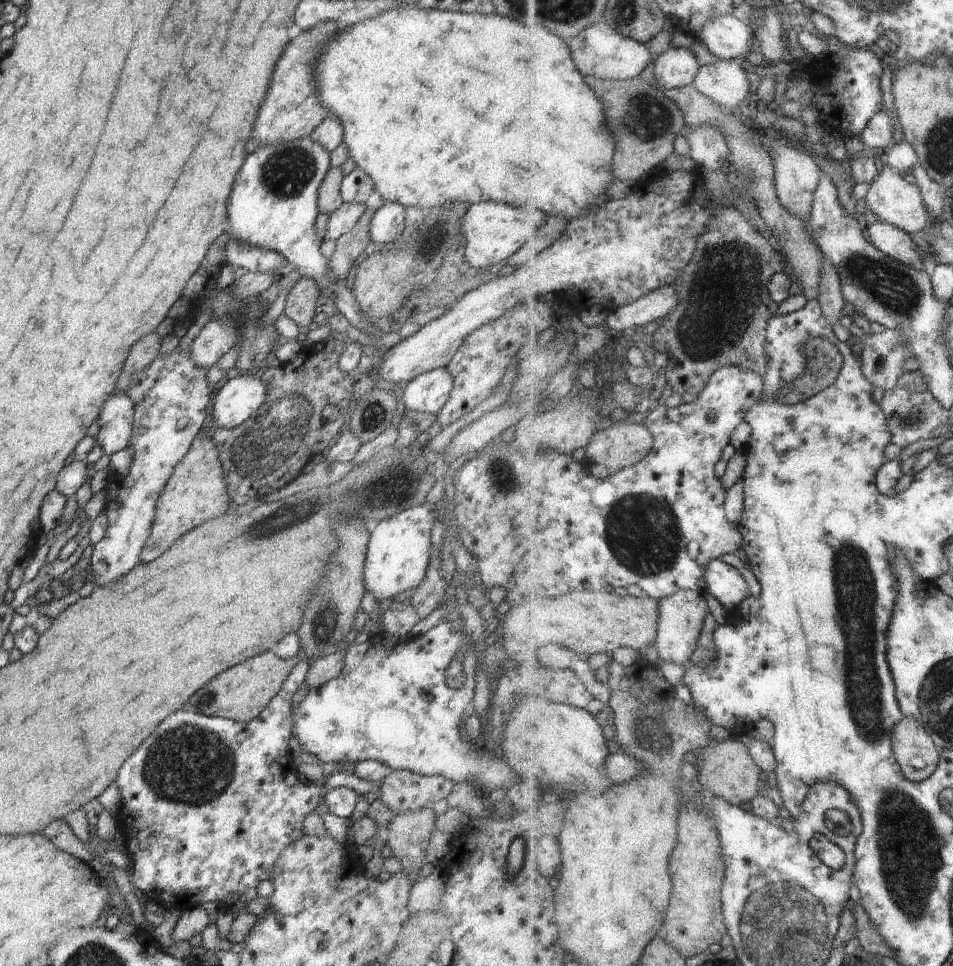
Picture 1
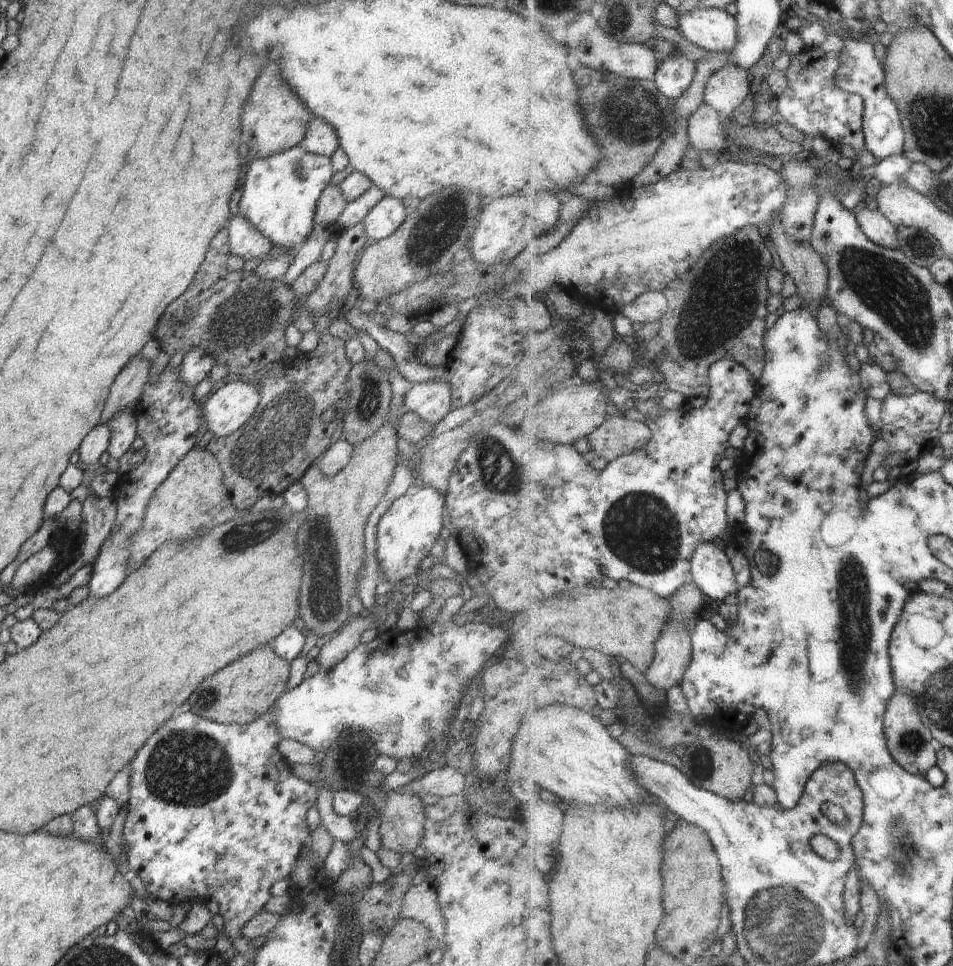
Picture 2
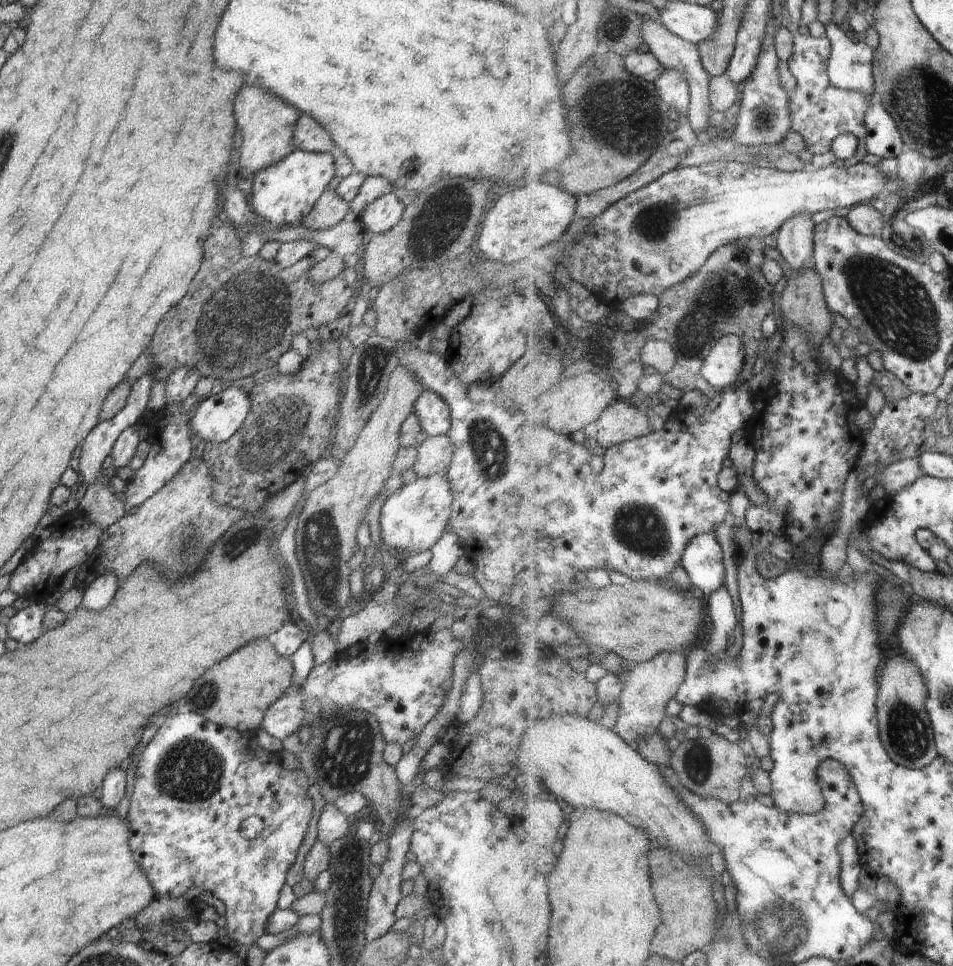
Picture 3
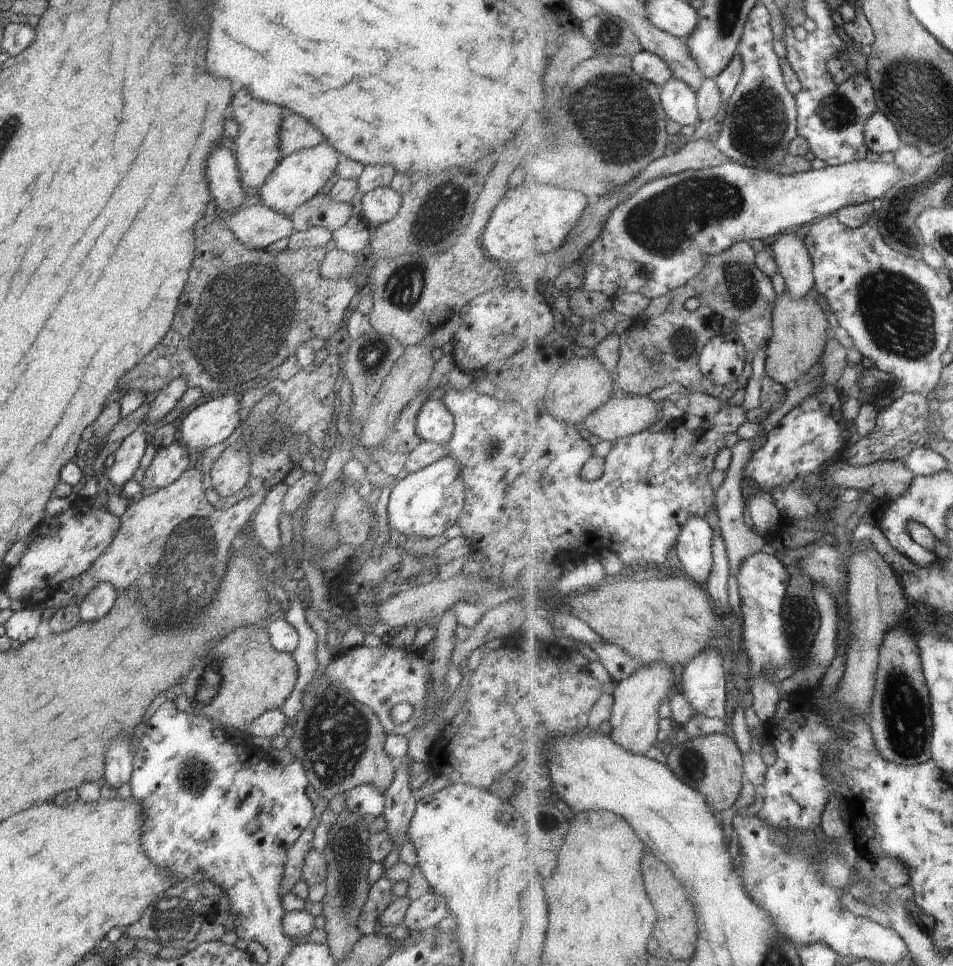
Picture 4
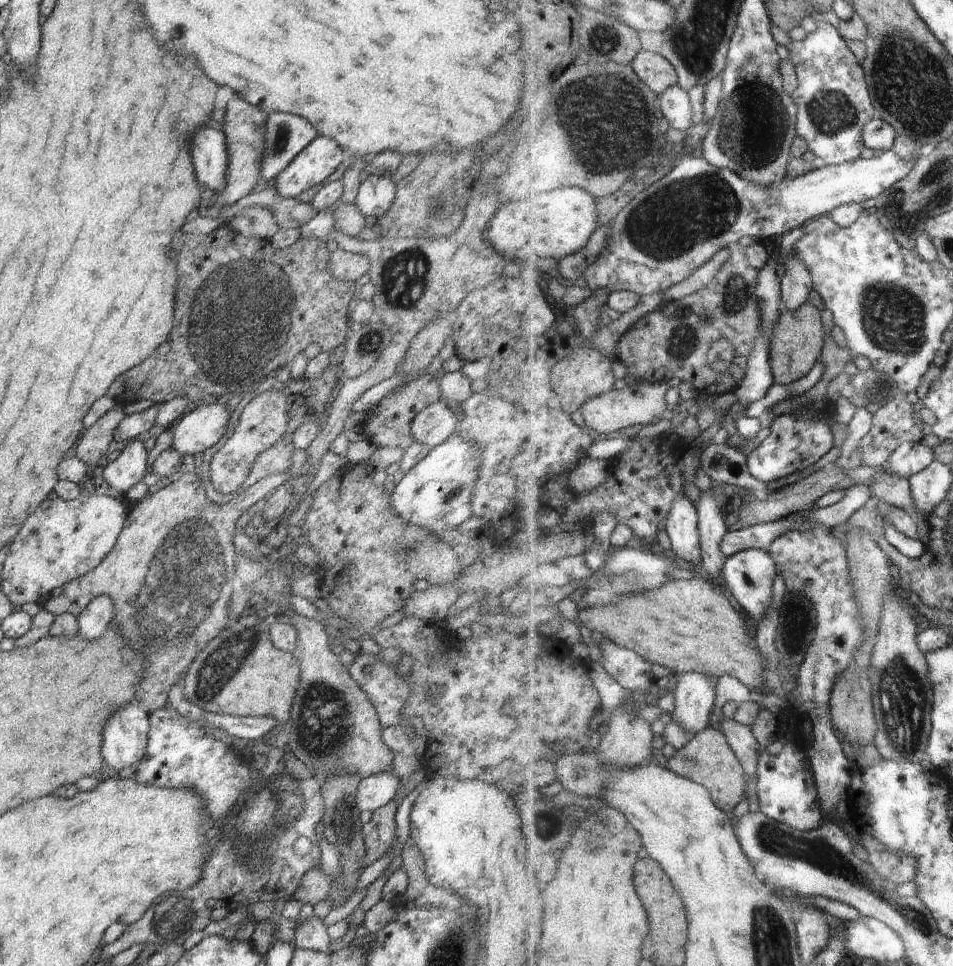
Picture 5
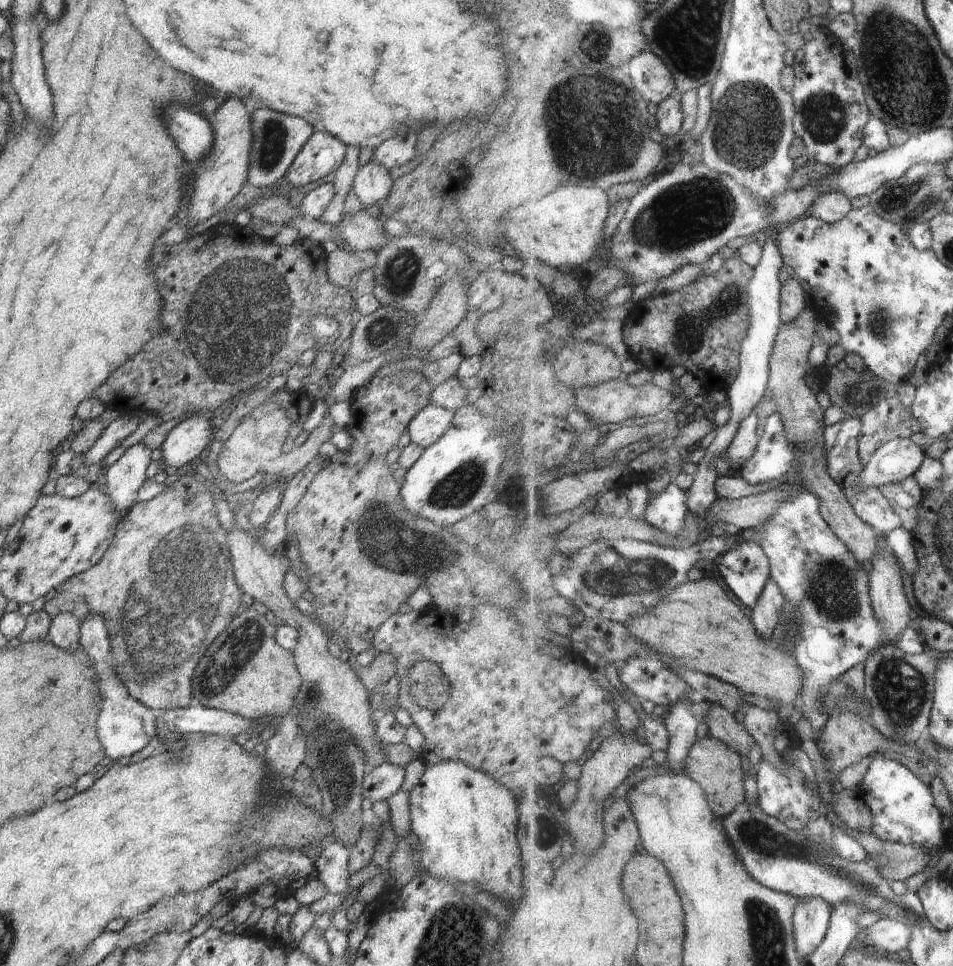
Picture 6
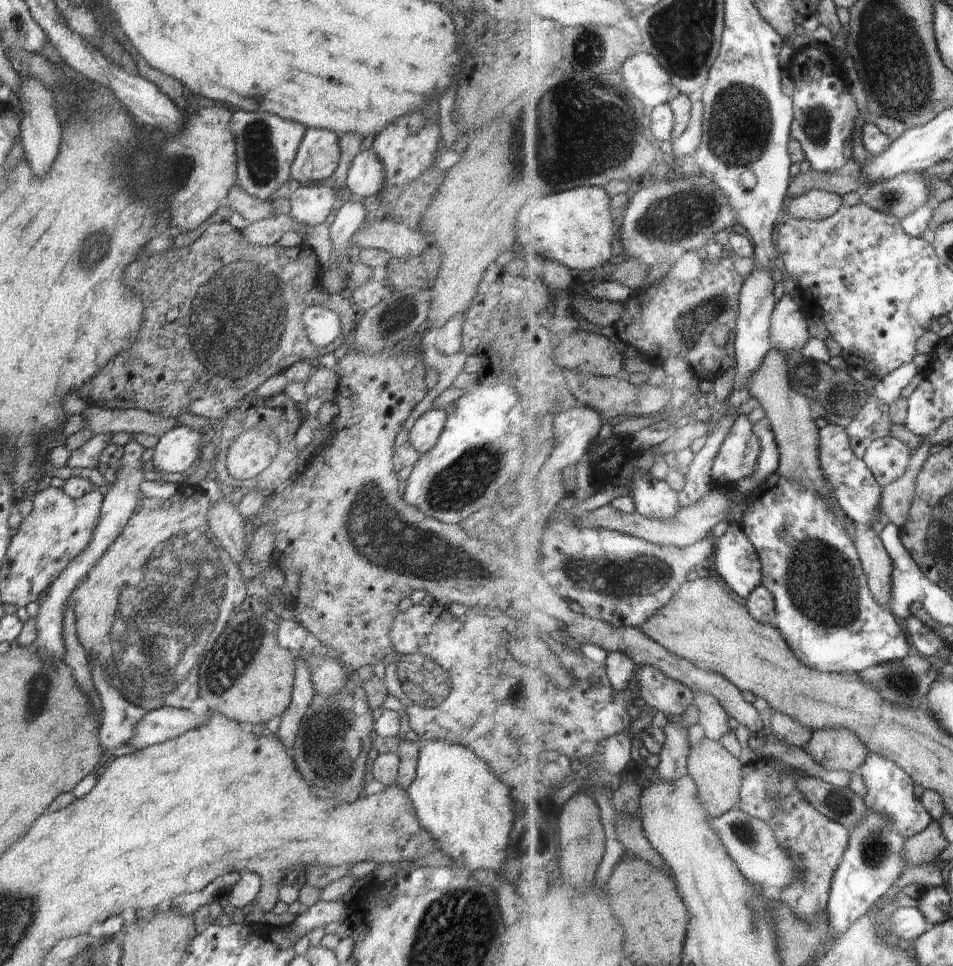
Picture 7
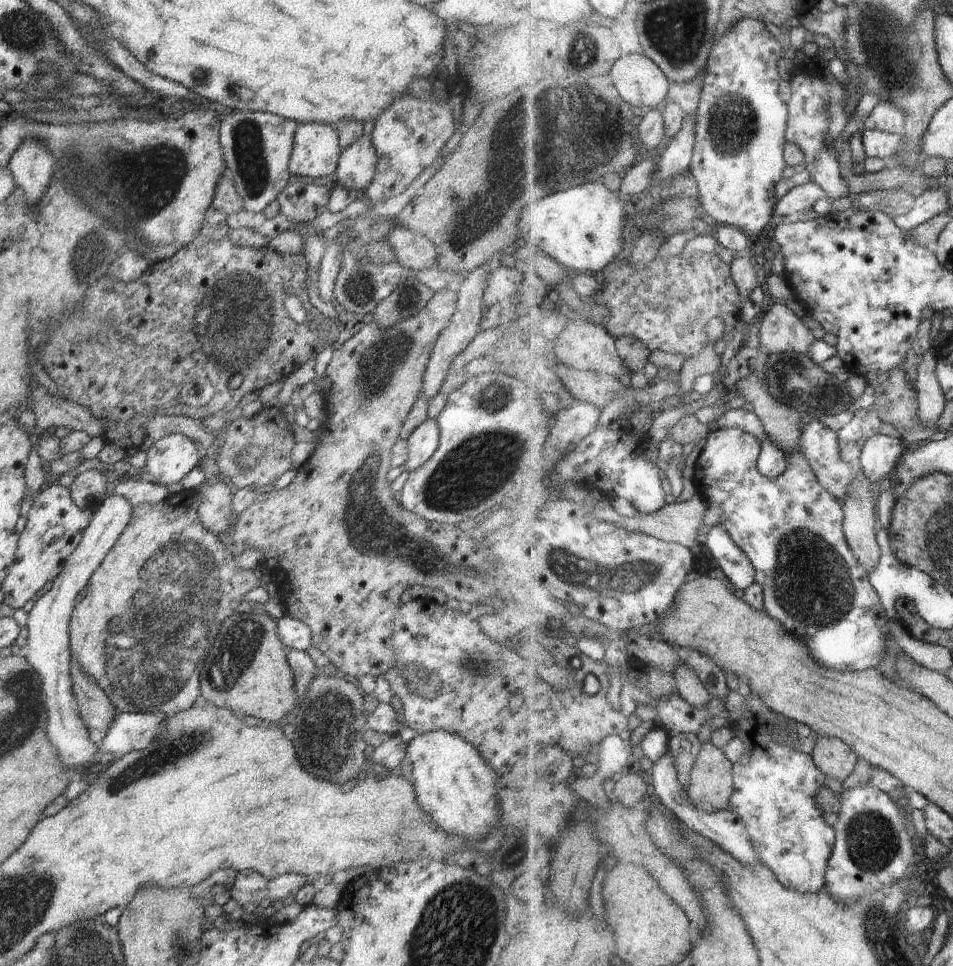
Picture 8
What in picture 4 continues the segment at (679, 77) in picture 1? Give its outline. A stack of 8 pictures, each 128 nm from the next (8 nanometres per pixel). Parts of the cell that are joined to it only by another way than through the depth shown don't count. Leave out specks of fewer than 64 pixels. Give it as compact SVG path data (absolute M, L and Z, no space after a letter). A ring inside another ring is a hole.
M674 76L664 87L664 108L682 126L696 126L702 120L697 93L686 81Z

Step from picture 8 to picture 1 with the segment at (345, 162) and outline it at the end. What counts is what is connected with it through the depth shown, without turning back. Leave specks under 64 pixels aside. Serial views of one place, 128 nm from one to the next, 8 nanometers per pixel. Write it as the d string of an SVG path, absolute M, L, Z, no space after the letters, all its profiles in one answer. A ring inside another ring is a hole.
M384 202L372 215L369 233L373 247L397 241L405 229L405 206Z

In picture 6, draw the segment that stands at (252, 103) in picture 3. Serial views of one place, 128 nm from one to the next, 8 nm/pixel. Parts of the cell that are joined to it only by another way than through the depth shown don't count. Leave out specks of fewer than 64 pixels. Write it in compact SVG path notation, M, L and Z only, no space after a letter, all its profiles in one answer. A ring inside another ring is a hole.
M236 98L226 100L220 104L215 114L210 116L210 124L213 128L213 145L211 152L196 165L196 180L194 180L194 193L191 195L189 209L189 224L206 221L214 214L224 211L229 202L232 202L243 186L247 183L247 170L251 155L252 134L251 111L244 104L240 104Z

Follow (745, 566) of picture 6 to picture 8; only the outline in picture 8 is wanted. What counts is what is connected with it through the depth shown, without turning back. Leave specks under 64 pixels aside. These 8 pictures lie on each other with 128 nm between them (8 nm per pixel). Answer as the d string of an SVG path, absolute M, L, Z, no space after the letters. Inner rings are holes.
M726 525L713 527L703 541L738 593L747 591L757 582L757 568L751 556L733 539Z

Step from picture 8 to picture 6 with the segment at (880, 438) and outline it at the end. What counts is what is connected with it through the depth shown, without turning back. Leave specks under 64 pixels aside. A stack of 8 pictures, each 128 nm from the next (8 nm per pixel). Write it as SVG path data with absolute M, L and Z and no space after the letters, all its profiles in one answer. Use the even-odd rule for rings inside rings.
M912 438L891 440L872 457L861 474L864 489L906 481L915 476L926 460L927 447L919 446Z

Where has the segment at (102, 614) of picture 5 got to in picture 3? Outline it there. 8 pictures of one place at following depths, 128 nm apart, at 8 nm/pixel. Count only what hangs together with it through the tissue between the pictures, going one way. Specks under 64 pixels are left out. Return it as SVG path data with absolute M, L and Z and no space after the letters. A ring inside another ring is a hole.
M112 572L97 576L96 580L83 591L81 607L90 612L104 610L118 591L120 581Z

